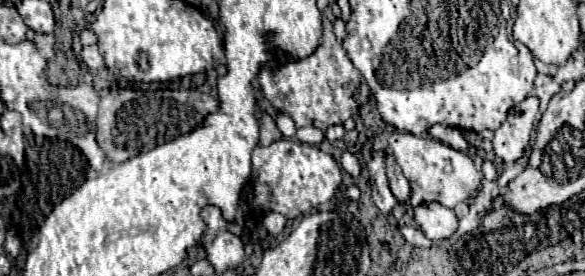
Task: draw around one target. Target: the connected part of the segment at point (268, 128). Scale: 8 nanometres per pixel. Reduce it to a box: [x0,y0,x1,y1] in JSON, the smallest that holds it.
[260,115,282,147]

